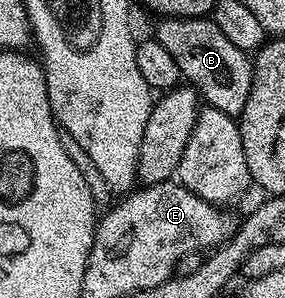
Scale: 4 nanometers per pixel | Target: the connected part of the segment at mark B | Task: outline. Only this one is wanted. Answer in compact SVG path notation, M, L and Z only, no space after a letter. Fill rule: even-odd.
M171 16L158 21L156 40L179 62L182 77L196 88L198 97L210 108L240 117L243 106L247 106L247 94L251 94L253 61L250 53L231 43L211 18Z

